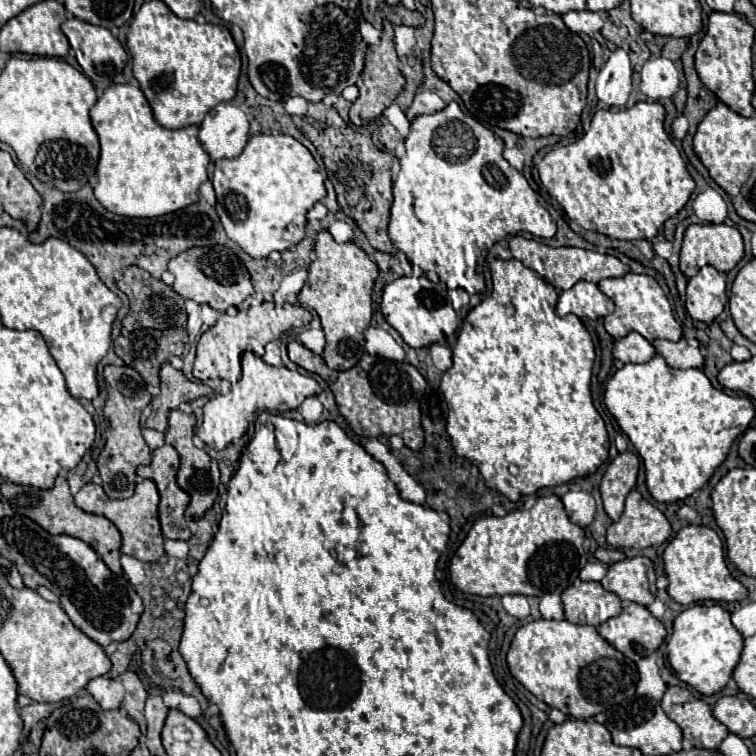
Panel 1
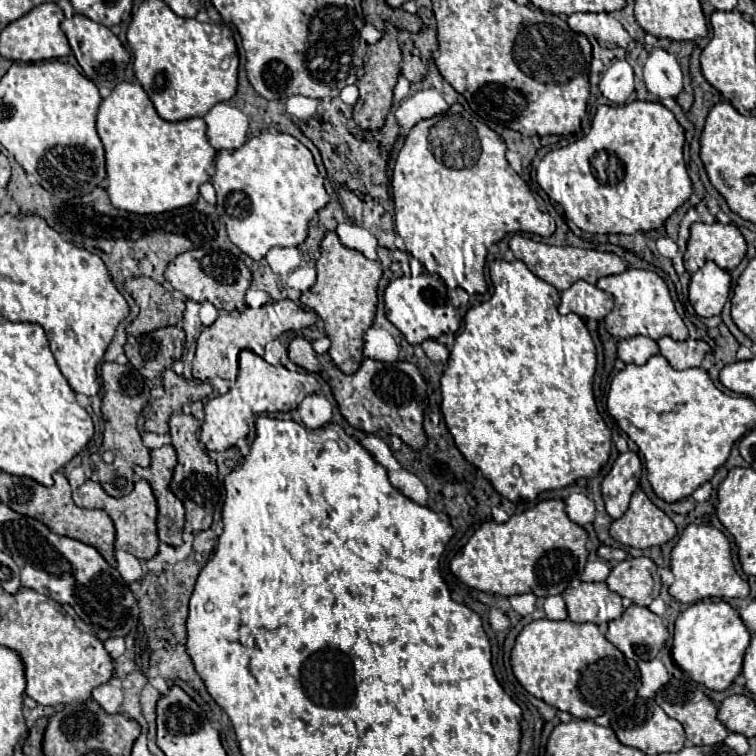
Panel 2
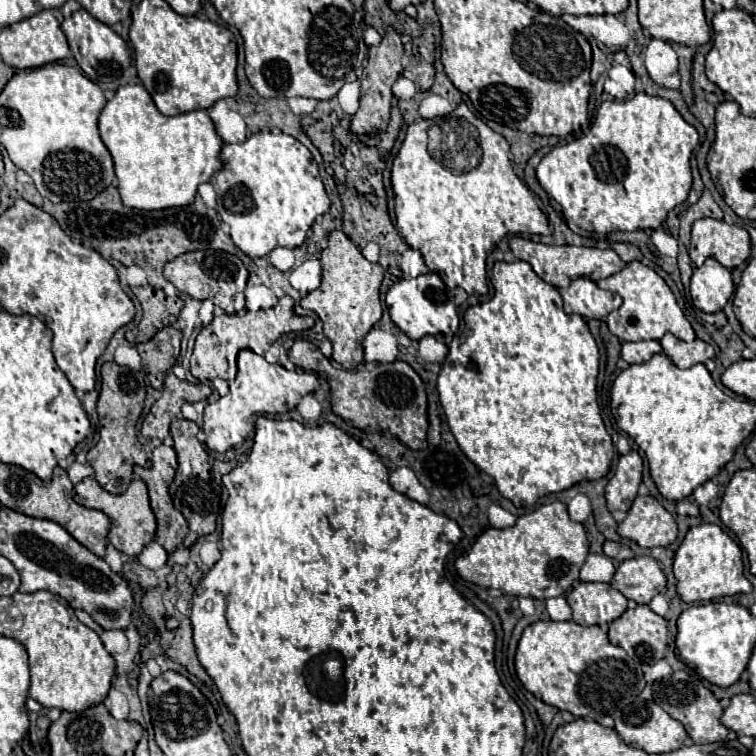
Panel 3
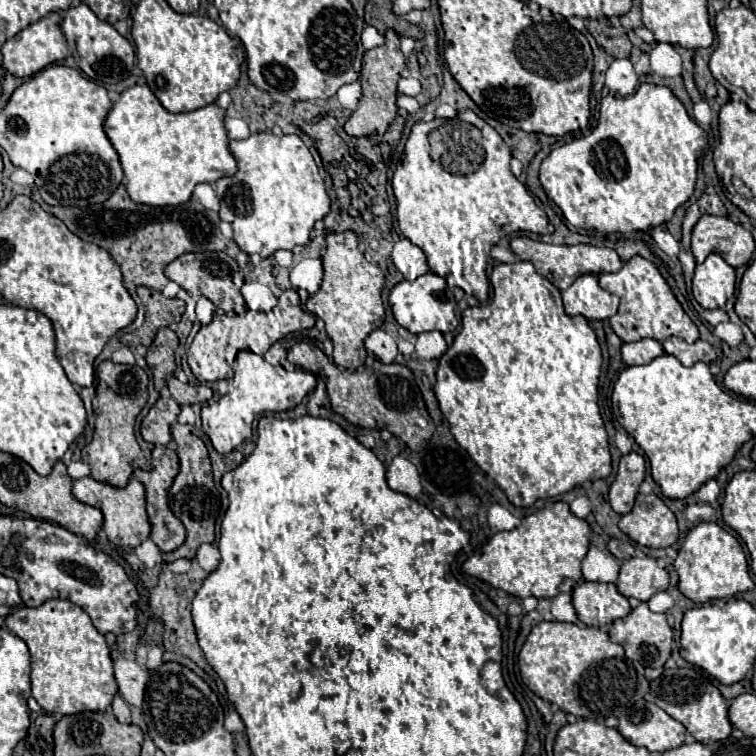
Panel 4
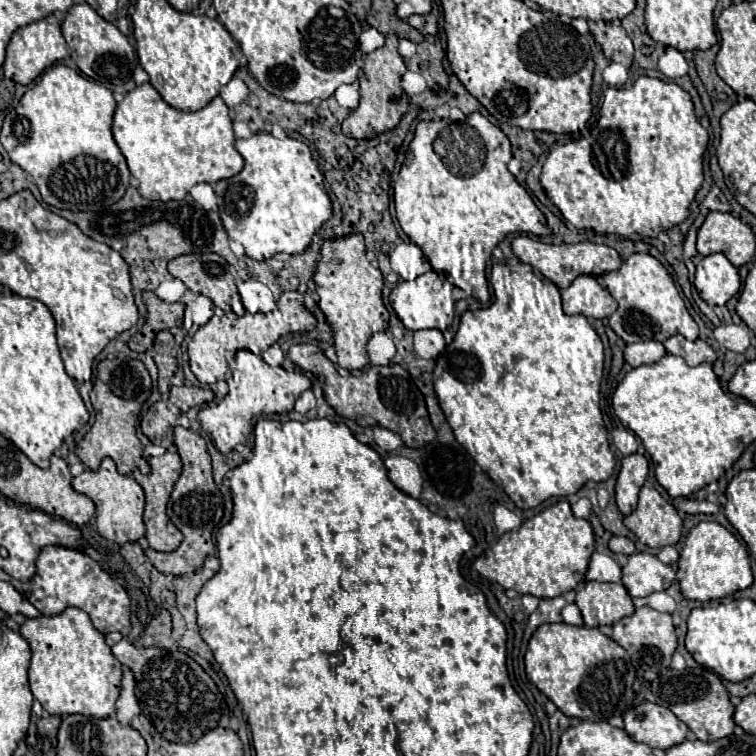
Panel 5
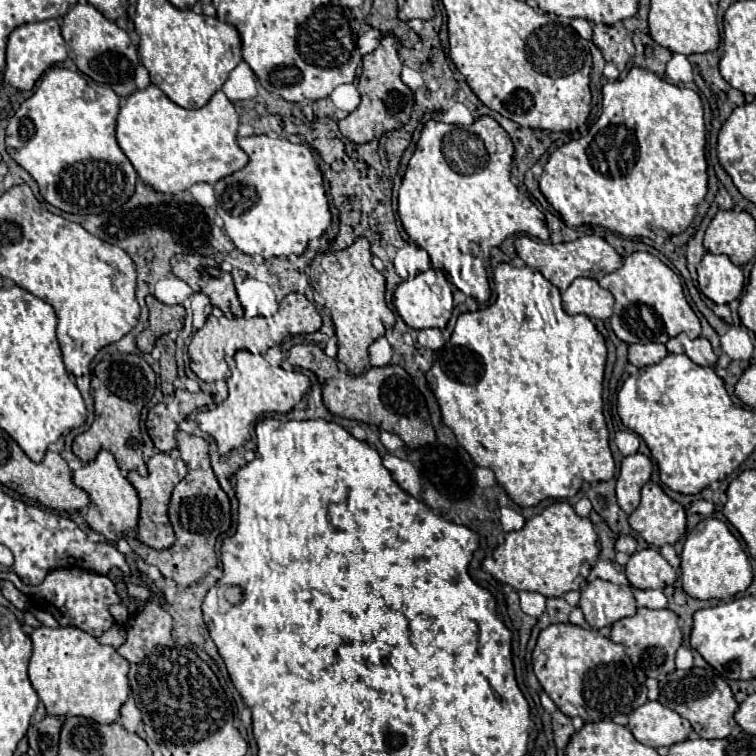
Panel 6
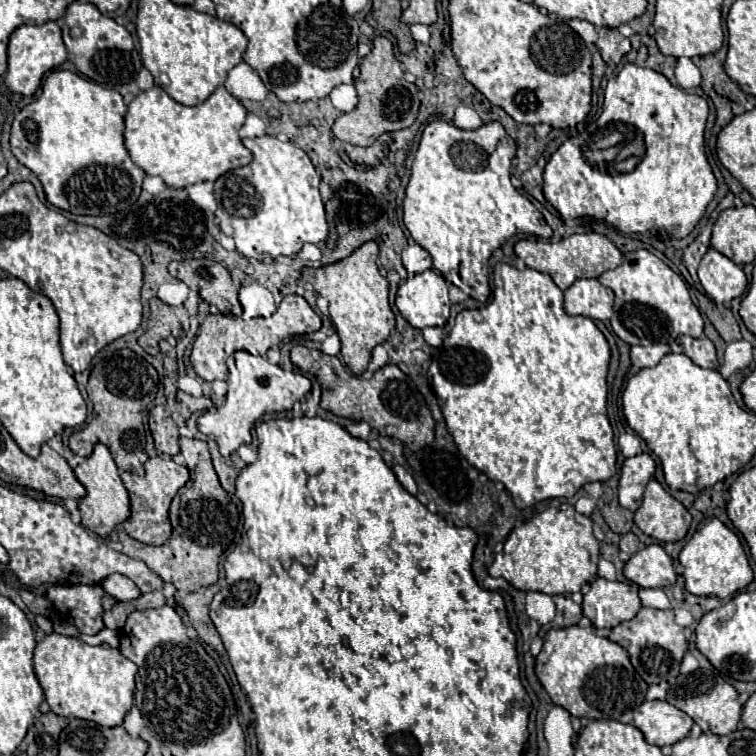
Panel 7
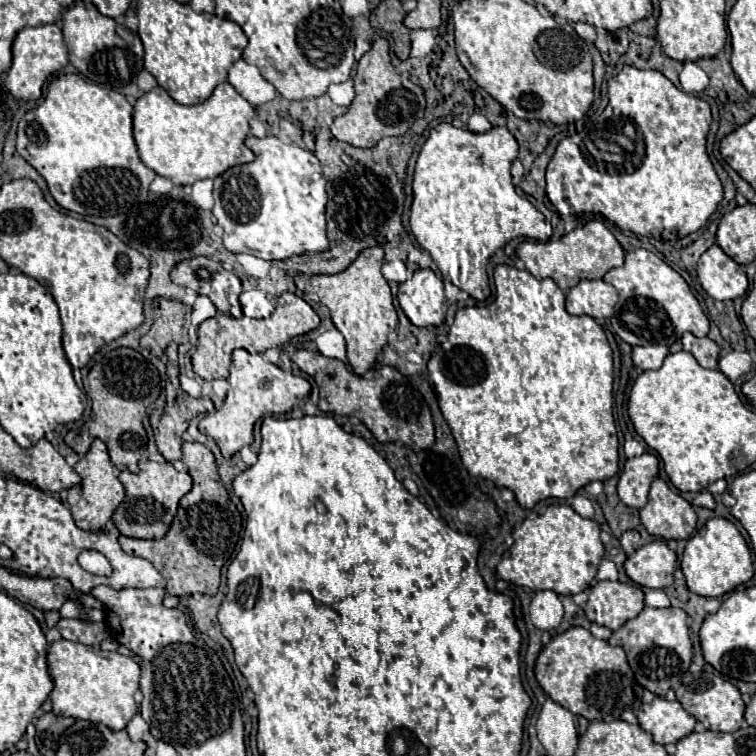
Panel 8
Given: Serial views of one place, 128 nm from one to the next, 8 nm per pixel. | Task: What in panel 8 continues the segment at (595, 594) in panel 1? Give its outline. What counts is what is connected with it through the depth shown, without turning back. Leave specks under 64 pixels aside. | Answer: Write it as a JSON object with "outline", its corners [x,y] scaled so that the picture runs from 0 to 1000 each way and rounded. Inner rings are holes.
{"outline":[[[796,767],[780,778],[772,810],[780,823],[817,833],[825,823],[841,817],[849,804],[852,783],[847,775]]]}

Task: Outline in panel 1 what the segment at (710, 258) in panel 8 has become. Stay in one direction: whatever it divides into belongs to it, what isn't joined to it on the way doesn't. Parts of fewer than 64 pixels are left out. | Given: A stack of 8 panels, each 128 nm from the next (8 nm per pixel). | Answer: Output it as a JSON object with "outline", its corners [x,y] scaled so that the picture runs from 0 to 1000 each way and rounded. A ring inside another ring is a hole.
{"outline":[[[931,352],[910,370],[907,410],[918,423],[942,426],[960,405],[960,362],[942,352]]]}

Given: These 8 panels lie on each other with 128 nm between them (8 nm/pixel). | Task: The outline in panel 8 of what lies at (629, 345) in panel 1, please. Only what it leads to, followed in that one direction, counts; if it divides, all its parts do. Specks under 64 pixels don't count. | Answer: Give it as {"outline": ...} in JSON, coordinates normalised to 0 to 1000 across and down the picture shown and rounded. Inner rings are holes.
{"outline":[[[841,458],[836,466],[836,476],[847,489],[870,489],[881,471],[881,458]]]}

